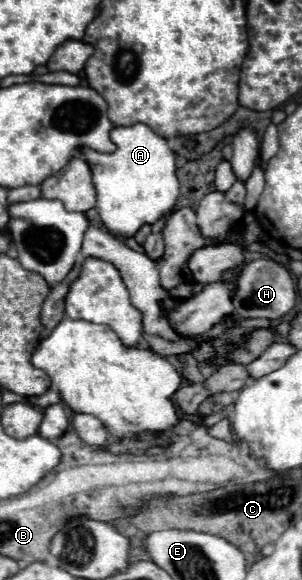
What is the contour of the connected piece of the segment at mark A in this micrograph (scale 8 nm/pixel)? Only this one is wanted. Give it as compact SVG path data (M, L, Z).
M146 124L116 126L110 132L110 140L116 144L112 154L80 148L92 170L92 182L96 188L96 210L104 226L118 236L132 236L136 228L154 224L162 216L170 216L180 184L176 178L174 152L168 148L162 136L156 136Z

